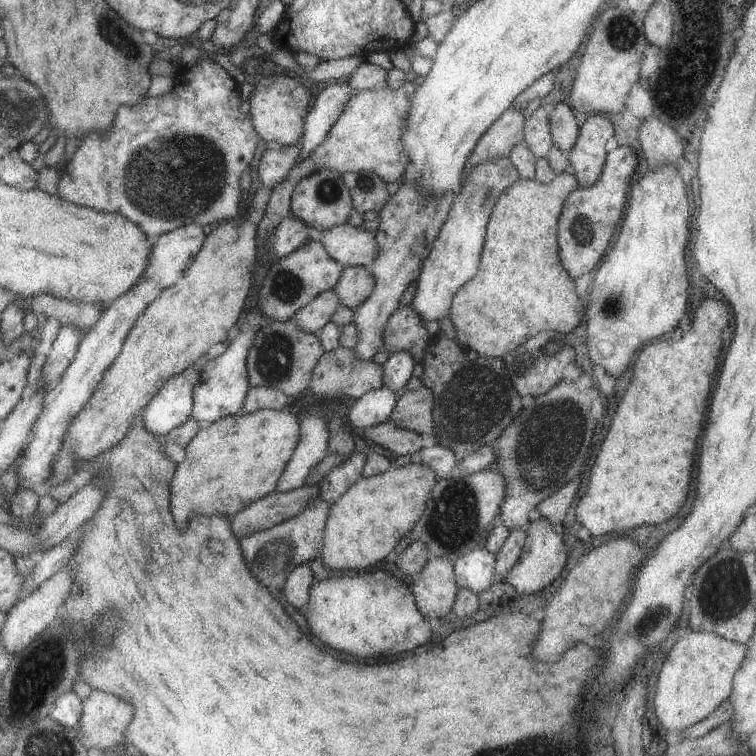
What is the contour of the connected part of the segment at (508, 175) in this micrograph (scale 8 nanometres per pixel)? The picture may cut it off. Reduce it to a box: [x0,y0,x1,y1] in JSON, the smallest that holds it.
[413,158,519,320]

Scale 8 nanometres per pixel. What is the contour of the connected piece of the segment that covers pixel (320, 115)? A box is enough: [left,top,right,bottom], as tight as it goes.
[293,82,353,166]

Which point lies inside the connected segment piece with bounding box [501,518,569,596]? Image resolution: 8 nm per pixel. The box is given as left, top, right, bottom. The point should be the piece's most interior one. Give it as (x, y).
(544, 557)

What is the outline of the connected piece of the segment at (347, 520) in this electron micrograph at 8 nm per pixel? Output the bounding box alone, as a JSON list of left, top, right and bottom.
[317,462,435,570]

